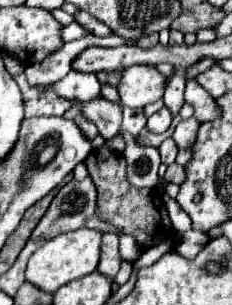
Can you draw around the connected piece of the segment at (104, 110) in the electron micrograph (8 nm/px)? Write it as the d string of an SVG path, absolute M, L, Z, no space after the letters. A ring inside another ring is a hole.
M98 96L98 98L88 100L88 102L70 100L70 104L80 106L82 114L98 126L104 140L118 134L120 124L122 124L122 106L118 102L112 102L112 100L106 100L104 96Z

